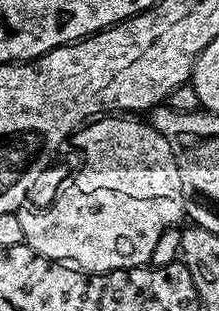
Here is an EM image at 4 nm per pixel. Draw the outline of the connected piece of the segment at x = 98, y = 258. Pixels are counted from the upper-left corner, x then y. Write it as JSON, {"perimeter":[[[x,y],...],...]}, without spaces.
{"perimeter":[[[95,175],[95,189],[83,191],[79,181],[70,178],[61,195],[54,197],[50,207],[29,206],[22,205],[16,215],[19,217],[19,225],[23,225],[24,242],[33,253],[55,263],[72,265],[79,271],[88,271],[91,275],[146,266],[152,260],[149,258],[156,253],[165,230],[168,227],[176,228],[182,222],[177,217],[177,203],[169,203],[168,199],[138,202],[136,199],[125,198],[125,195],[119,193],[119,179],[101,179],[99,175]]]}

